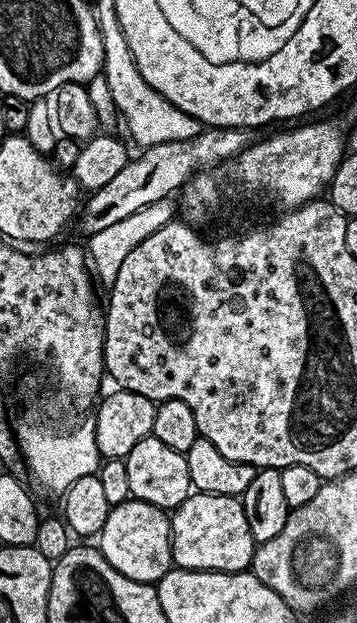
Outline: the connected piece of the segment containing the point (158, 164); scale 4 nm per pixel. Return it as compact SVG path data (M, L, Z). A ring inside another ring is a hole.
M207 127L201 134L184 142L162 142L160 146L141 149L138 157L127 159L124 170L112 178L112 182L85 197L80 208L82 228L87 237L94 236L100 230L108 230L115 222L144 210L161 205L177 188L191 183L194 177L203 170L213 169L213 164L233 161L252 142L252 136L244 128Z

